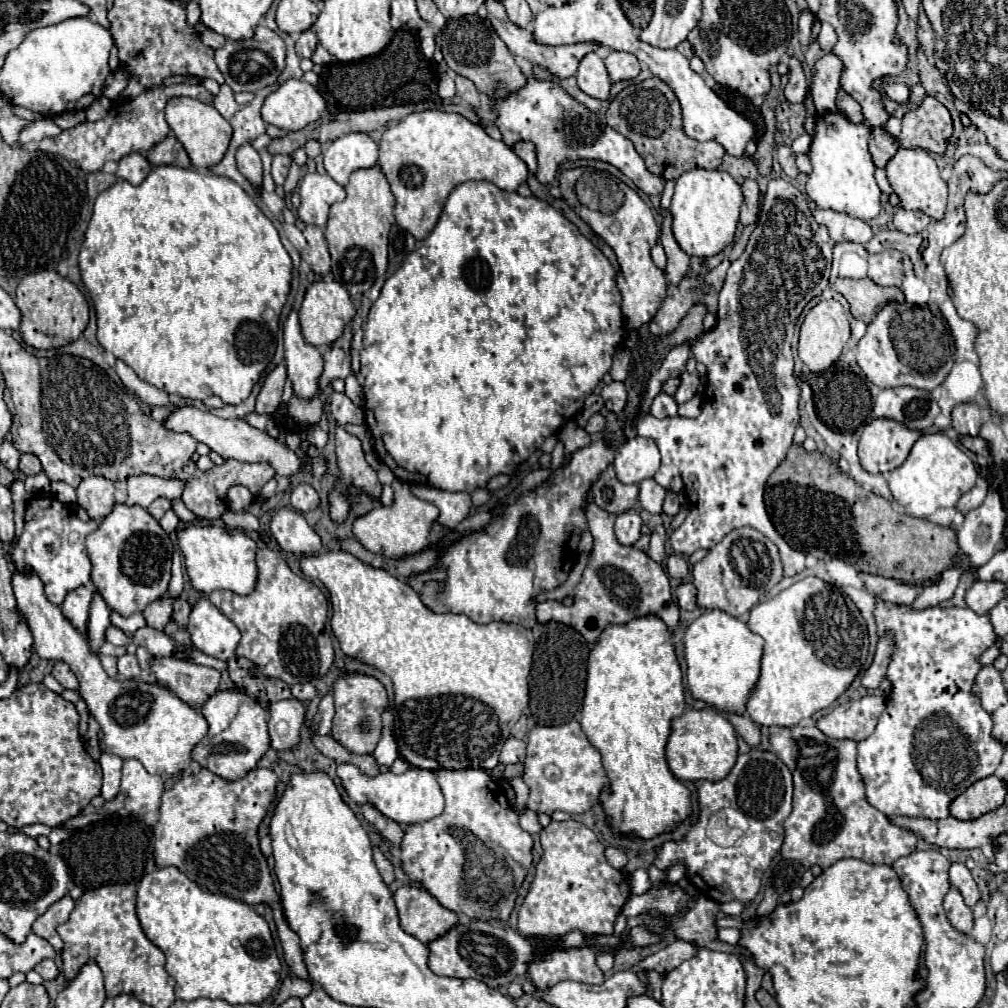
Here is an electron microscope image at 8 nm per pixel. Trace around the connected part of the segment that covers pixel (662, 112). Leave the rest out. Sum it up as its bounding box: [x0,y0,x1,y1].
[607,76,725,180]

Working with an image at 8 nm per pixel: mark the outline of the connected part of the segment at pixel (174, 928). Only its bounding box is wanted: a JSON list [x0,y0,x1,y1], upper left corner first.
[135,866,281,1004]

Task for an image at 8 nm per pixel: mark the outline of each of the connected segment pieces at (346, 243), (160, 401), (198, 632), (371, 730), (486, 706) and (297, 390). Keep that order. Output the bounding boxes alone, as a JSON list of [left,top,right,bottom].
[[325,164,395,296],[115,360,171,406],[187,598,241,660],[331,674,387,754],[301,550,535,770],[283,310,323,400]]

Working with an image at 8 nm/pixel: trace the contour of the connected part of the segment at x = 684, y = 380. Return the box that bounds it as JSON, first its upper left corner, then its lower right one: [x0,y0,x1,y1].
[675,372,699,404]

